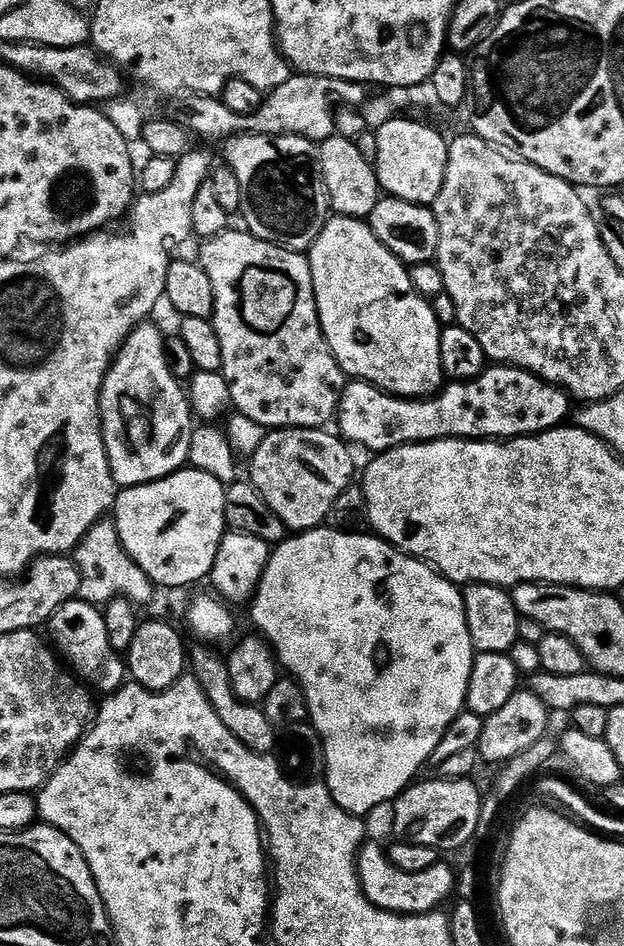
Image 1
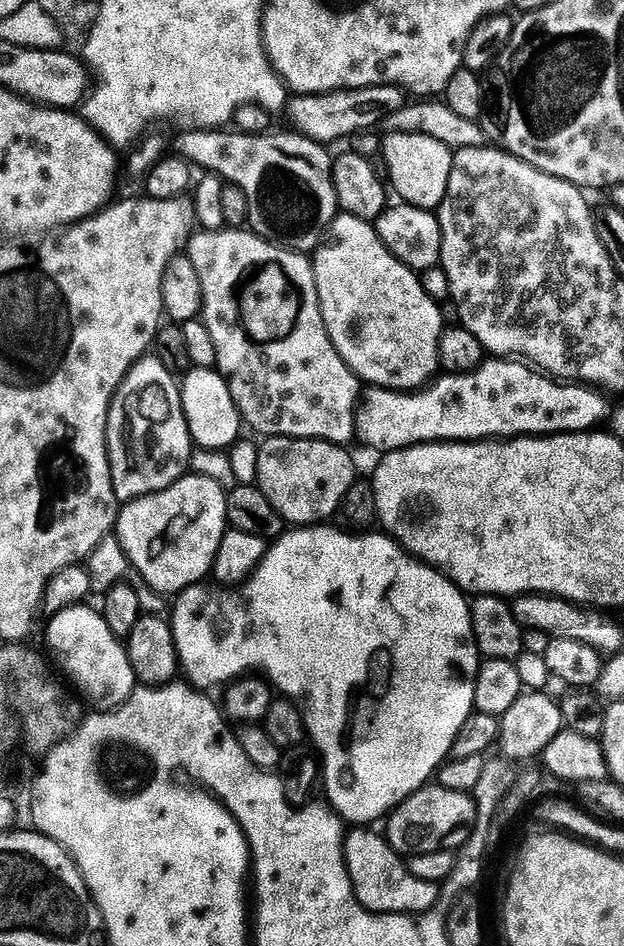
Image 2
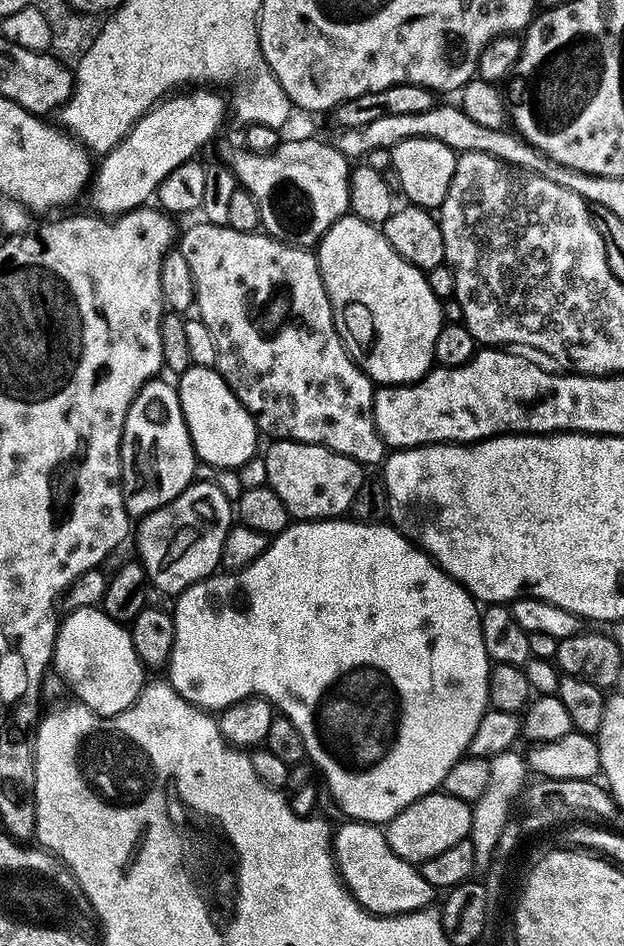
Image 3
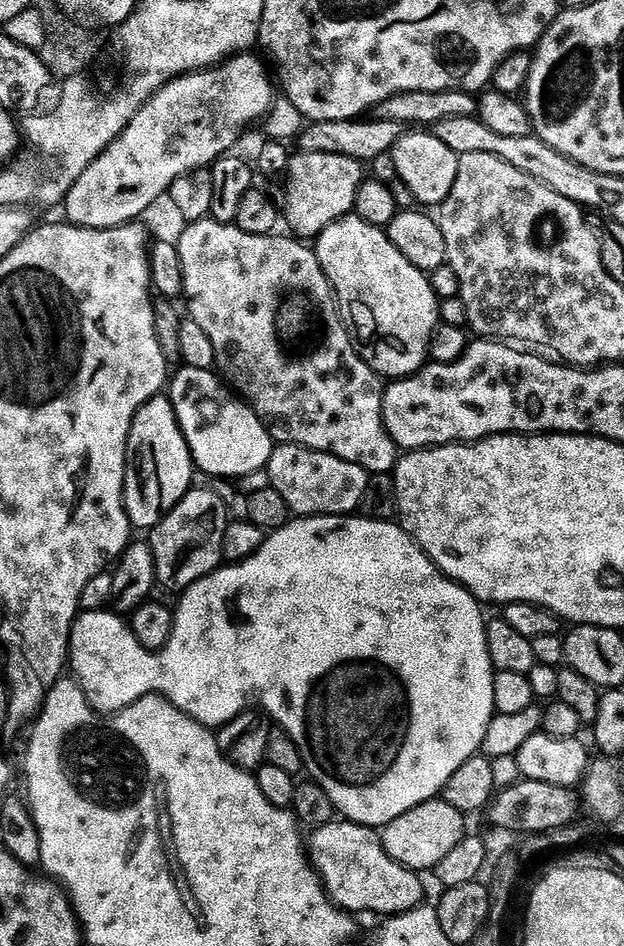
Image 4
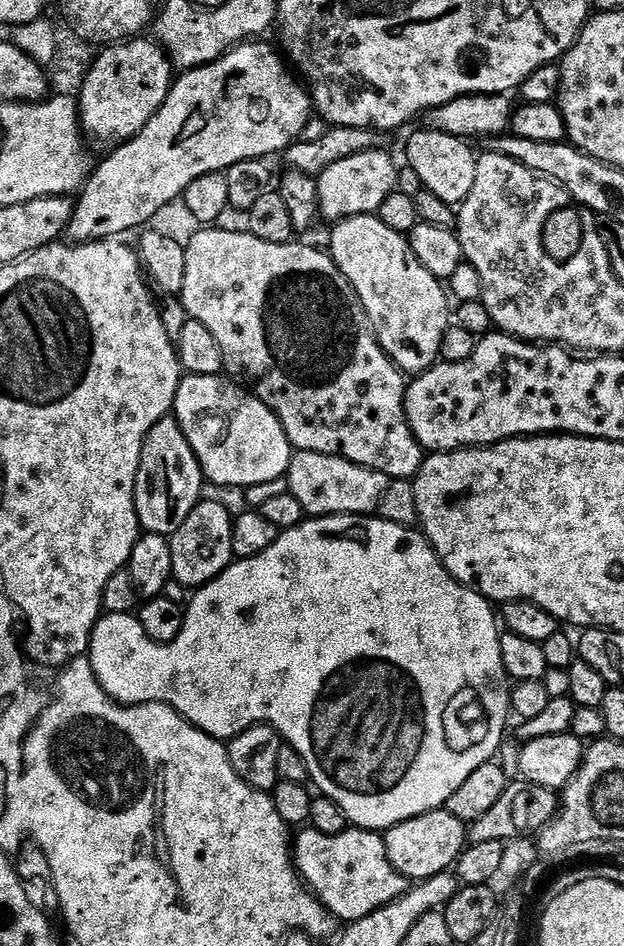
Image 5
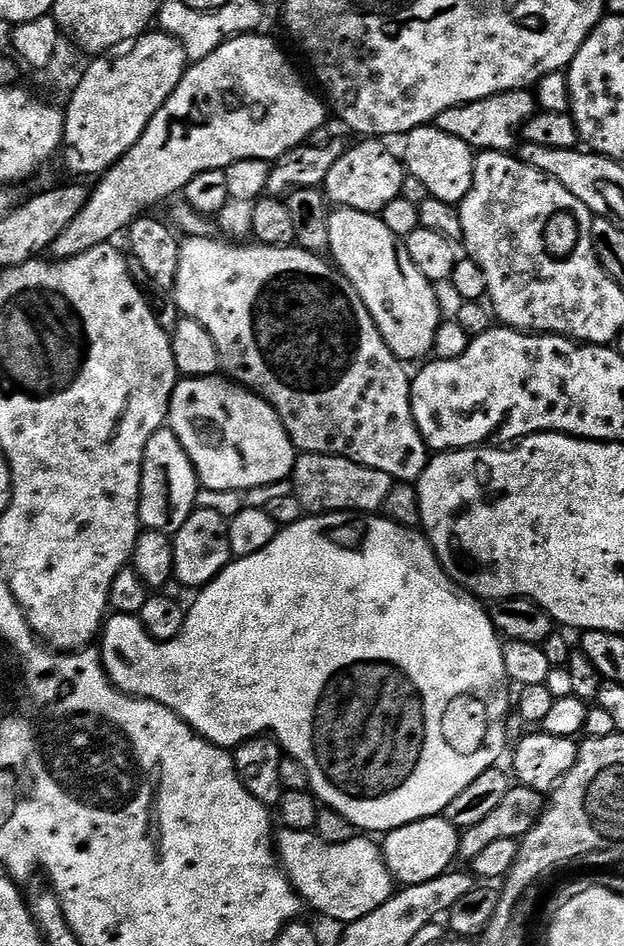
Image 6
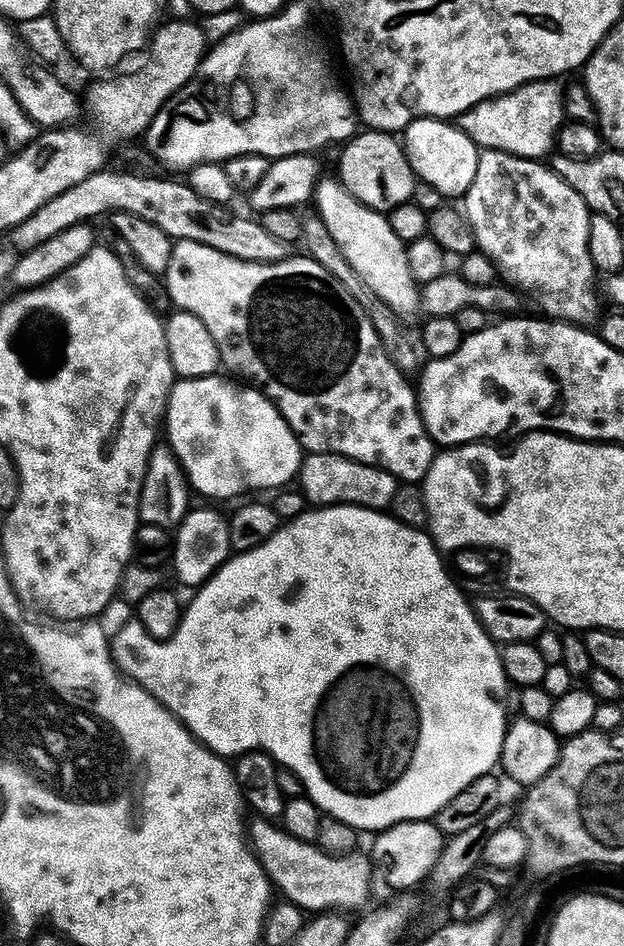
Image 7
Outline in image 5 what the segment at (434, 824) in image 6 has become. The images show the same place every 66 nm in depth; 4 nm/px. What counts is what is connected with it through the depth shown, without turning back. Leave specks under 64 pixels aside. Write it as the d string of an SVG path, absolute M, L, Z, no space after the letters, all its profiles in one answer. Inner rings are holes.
M435 810L423 812L420 816L412 816L409 820L403 820L401 824L394 825L383 833L386 854L394 870L398 870L410 882L428 880L439 872L449 871L455 865L460 853L466 847L466 824L465 821L454 818L447 810Z

